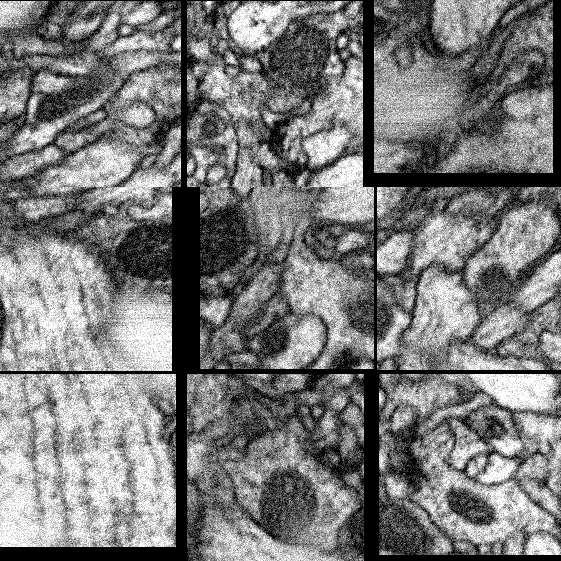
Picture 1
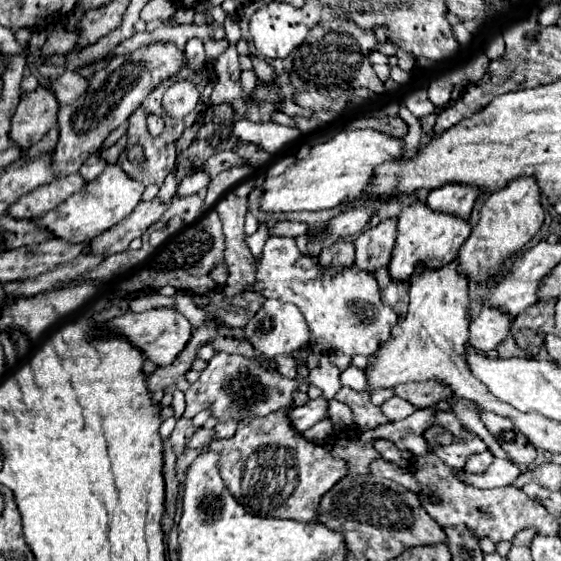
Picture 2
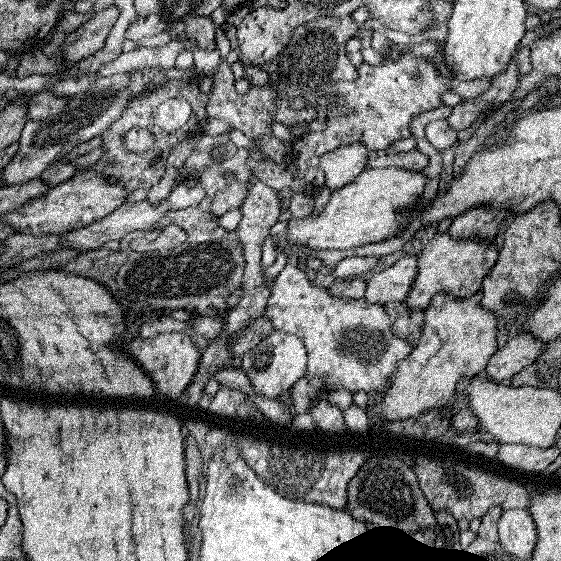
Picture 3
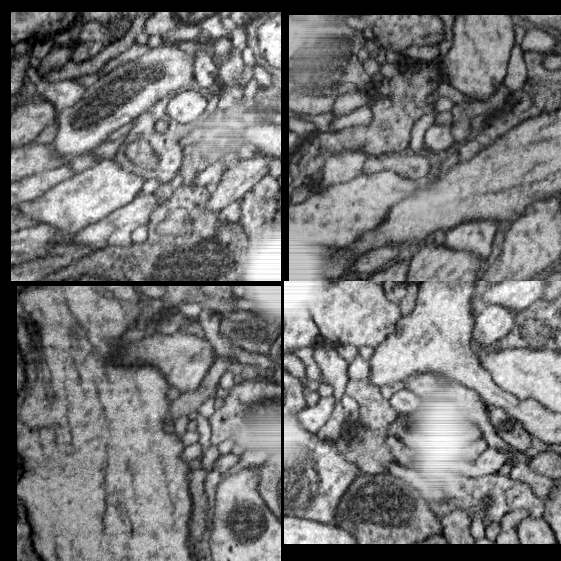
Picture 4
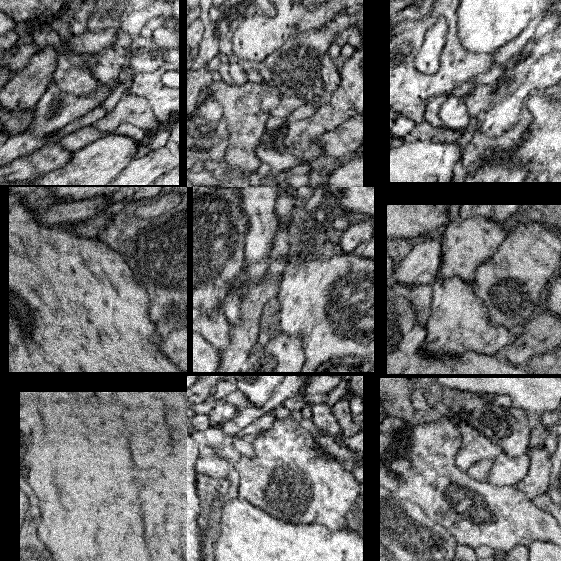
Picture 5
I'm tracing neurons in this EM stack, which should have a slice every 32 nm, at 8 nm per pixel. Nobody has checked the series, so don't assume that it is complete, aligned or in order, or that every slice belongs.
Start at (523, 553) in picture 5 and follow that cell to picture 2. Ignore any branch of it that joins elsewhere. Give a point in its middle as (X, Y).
(521, 551)

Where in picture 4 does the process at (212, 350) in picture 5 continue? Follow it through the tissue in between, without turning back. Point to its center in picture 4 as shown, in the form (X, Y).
(185, 359)

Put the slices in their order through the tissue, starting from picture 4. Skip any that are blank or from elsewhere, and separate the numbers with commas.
4, 2, 3, 1, 5

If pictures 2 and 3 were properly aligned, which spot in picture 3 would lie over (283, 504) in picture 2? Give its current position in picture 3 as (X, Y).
(313, 488)

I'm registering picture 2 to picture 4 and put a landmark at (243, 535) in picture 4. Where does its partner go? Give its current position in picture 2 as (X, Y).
(205, 519)

